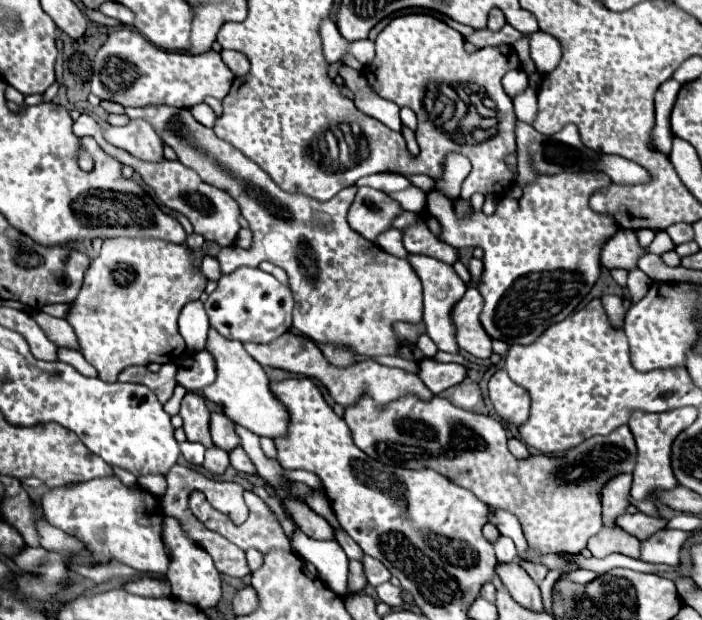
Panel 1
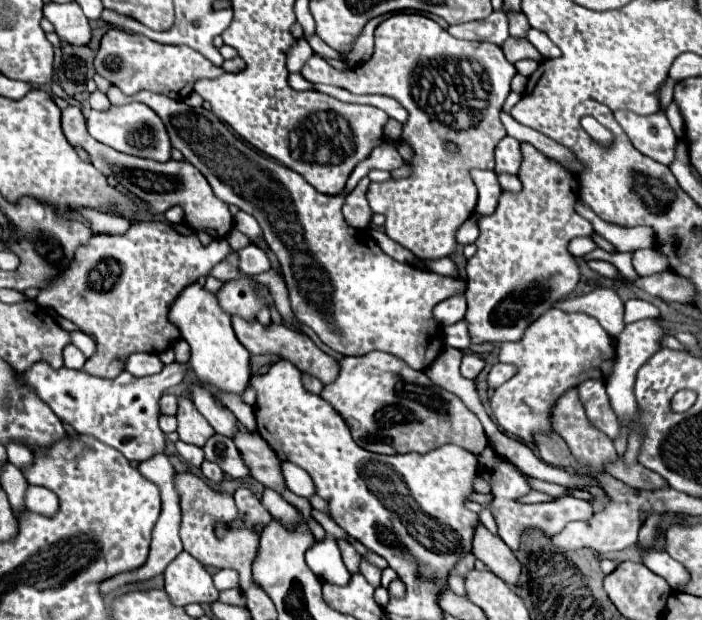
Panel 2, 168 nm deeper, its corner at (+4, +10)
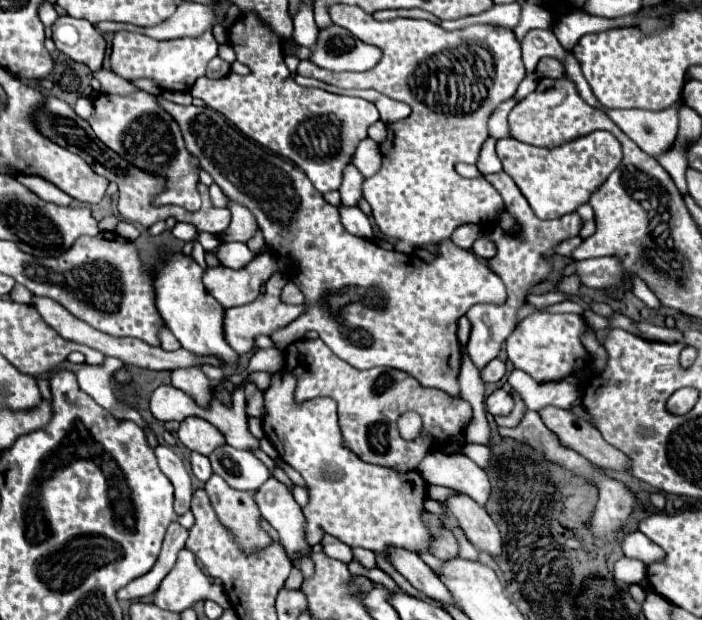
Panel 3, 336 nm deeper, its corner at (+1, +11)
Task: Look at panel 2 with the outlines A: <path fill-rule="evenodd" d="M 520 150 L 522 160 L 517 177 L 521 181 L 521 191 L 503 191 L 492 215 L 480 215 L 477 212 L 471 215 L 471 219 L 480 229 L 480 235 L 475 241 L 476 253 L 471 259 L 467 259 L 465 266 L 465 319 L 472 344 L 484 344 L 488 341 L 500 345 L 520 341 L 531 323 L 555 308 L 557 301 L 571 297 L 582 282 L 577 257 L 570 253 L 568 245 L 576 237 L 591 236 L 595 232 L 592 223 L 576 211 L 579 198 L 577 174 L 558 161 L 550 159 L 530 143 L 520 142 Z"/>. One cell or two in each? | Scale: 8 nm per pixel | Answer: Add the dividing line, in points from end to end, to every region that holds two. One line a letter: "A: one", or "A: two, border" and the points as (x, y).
A: one

